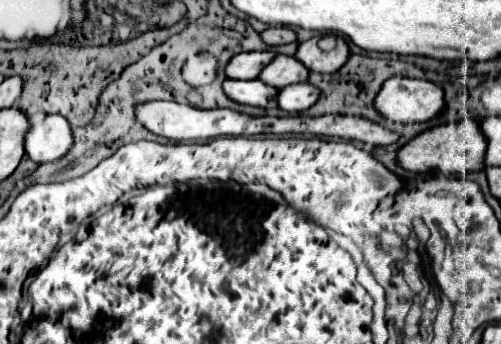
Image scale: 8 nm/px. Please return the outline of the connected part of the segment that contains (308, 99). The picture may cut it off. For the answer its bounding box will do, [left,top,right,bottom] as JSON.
[279,83,319,113]

